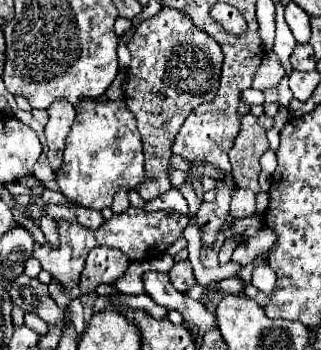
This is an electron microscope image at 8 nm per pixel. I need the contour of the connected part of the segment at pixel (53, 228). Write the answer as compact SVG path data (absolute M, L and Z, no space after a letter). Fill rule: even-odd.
M42 214L40 216L40 230L44 232L48 246L52 246L52 248L58 248L60 246L58 244L58 222L54 218Z

